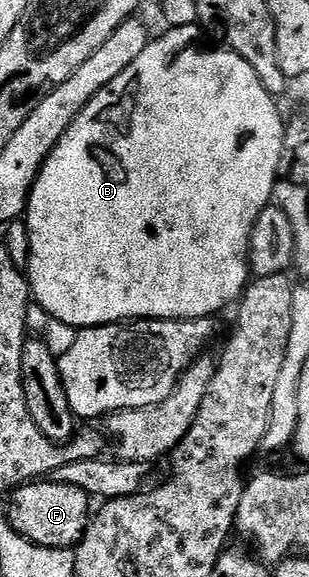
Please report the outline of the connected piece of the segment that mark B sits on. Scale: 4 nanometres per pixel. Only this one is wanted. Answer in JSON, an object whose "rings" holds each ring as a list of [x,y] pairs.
{"rings":[[[194,23],[185,25],[182,28],[170,27],[165,30],[165,33],[158,40],[157,37],[150,39],[149,45],[143,50],[143,54],[139,54],[139,58],[135,58],[135,62],[131,62],[131,66],[127,66],[127,70],[123,70],[123,74],[119,74],[119,78],[115,78],[115,82],[111,82],[106,88],[99,90],[99,94],[95,94],[95,98],[91,98],[91,102],[71,122],[71,126],[65,131],[63,138],[59,138],[55,150],[51,150],[47,162],[41,168],[41,173],[37,175],[37,181],[33,183],[33,189],[29,195],[29,207],[23,217],[23,224],[29,227],[29,268],[27,267],[29,290],[36,307],[38,304],[46,312],[42,312],[46,317],[59,322],[67,322],[67,326],[78,330],[94,328],[100,324],[115,324],[134,320],[198,320],[204,316],[213,318],[218,315],[216,312],[223,311],[232,300],[233,303],[240,301],[242,292],[250,283],[249,239],[259,214],[273,200],[273,187],[277,181],[277,171],[283,154],[286,121],[281,120],[281,112],[277,109],[278,101],[269,92],[267,85],[259,78],[259,74],[255,74],[253,67],[242,56],[234,52],[228,50],[208,52],[207,49],[200,48],[197,45],[197,39],[202,39],[202,36],[203,33],[200,27]]]}

